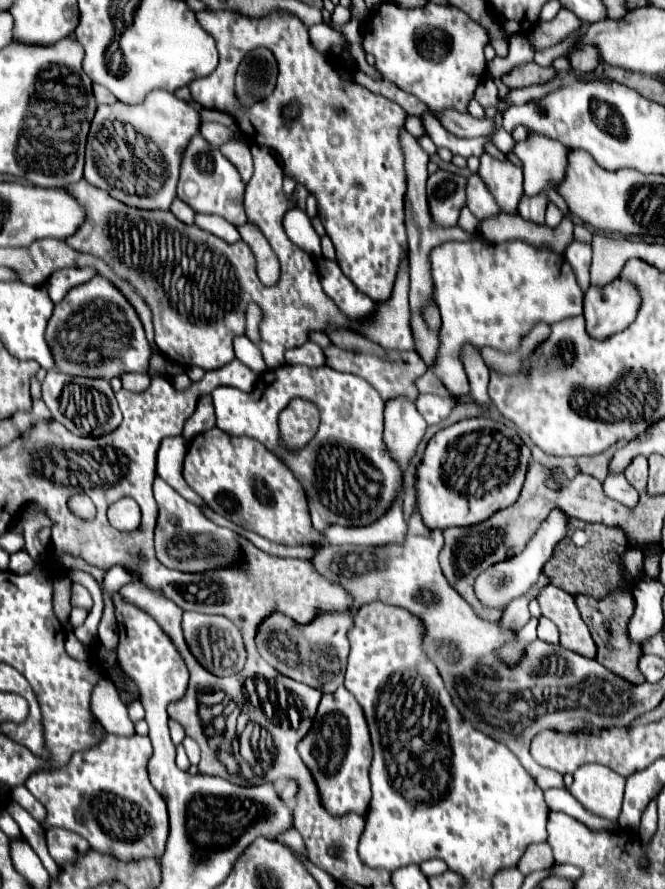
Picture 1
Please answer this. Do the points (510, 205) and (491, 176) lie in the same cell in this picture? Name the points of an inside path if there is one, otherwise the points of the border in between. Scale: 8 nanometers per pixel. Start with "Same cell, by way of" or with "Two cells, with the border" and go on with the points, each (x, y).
Same cell, by way of (503, 188)

